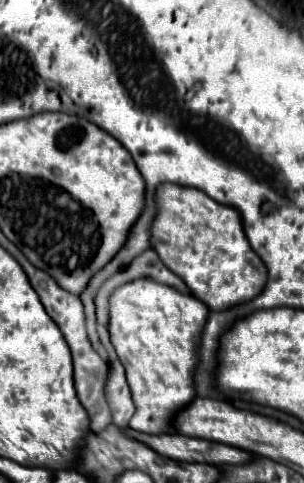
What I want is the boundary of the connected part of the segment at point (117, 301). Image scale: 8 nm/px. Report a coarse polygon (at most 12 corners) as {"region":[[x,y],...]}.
{"region":[[135,279],[109,297],[131,429],[173,433],[209,309]]}

